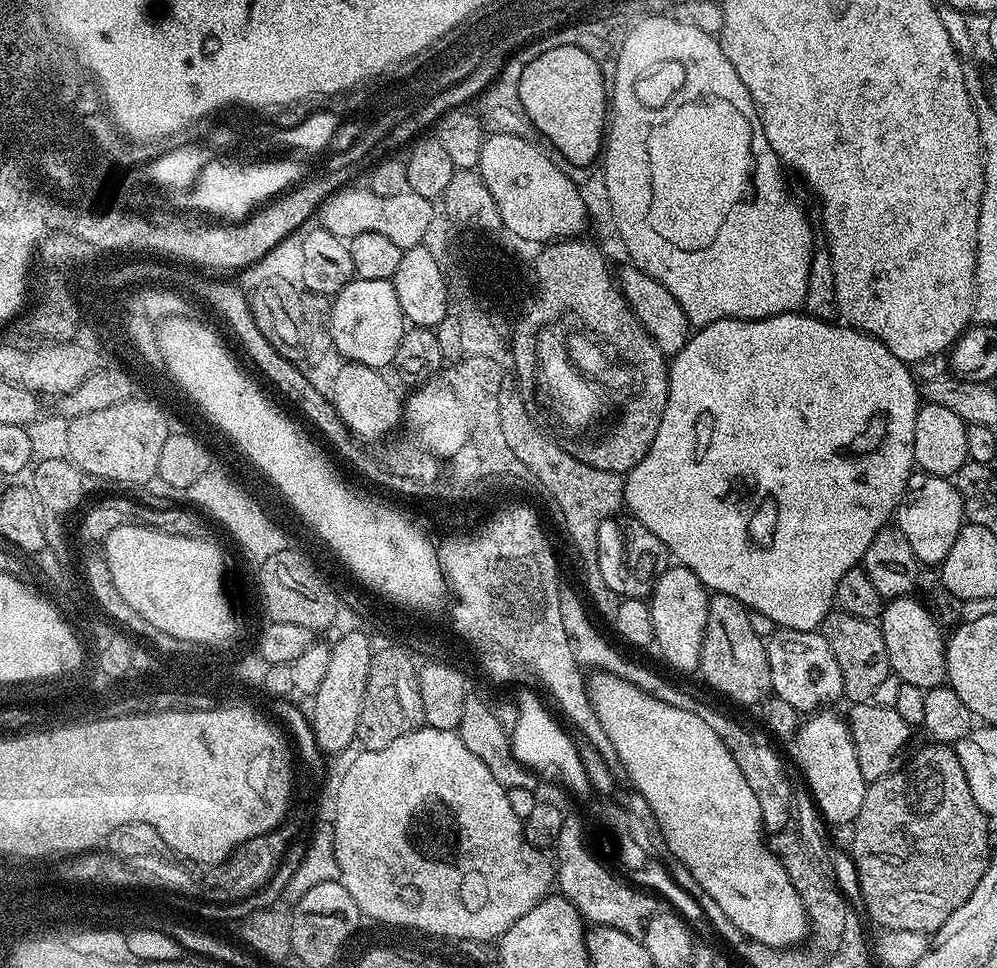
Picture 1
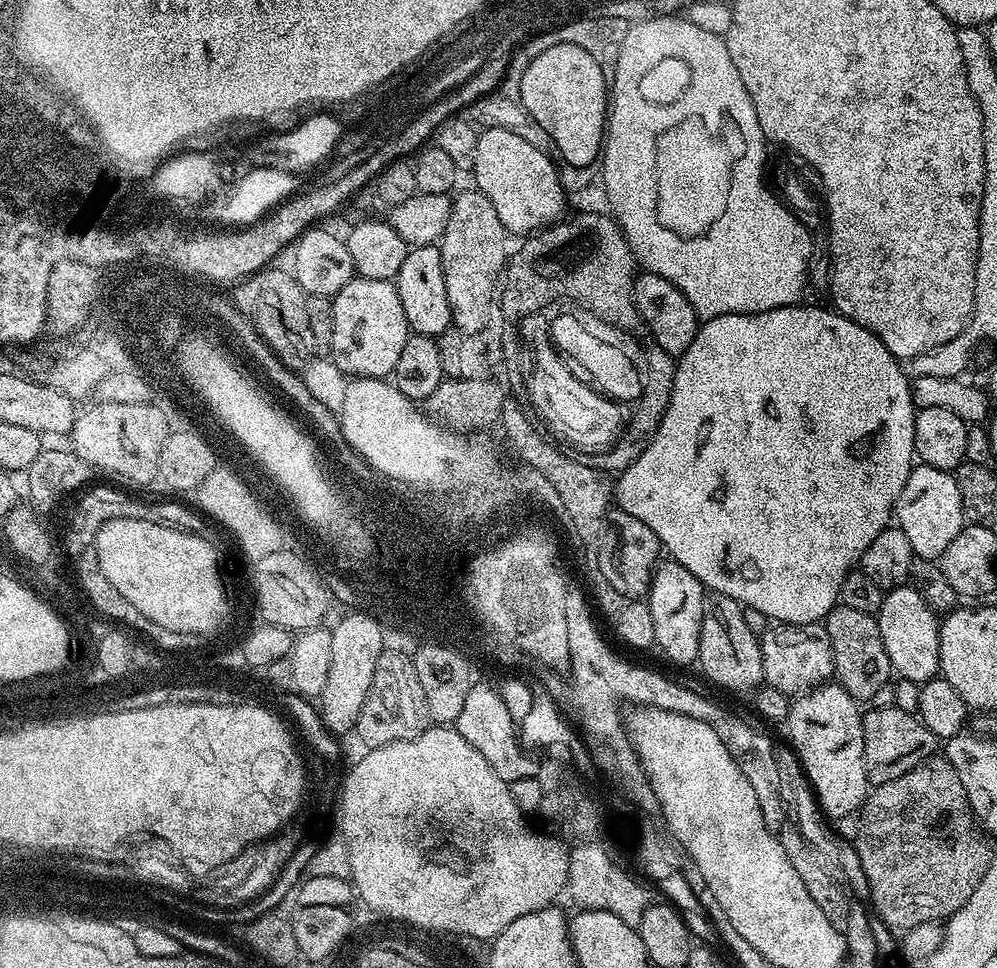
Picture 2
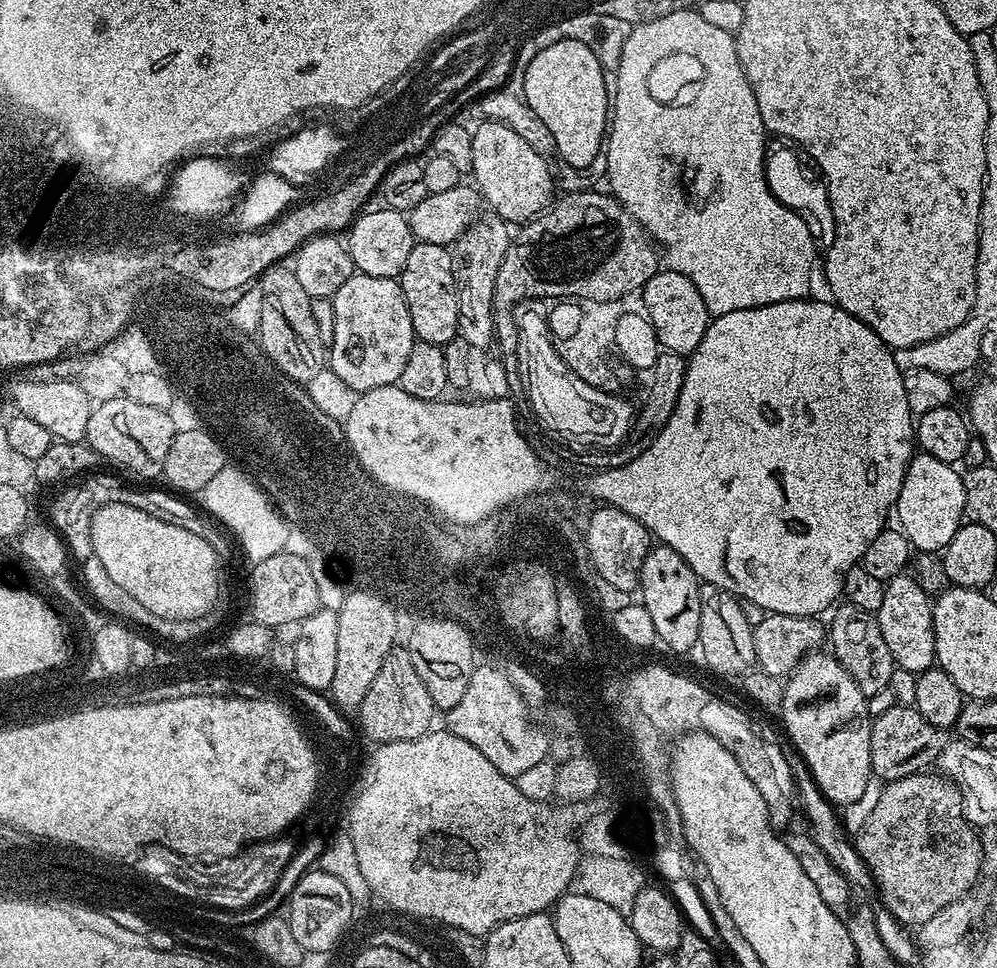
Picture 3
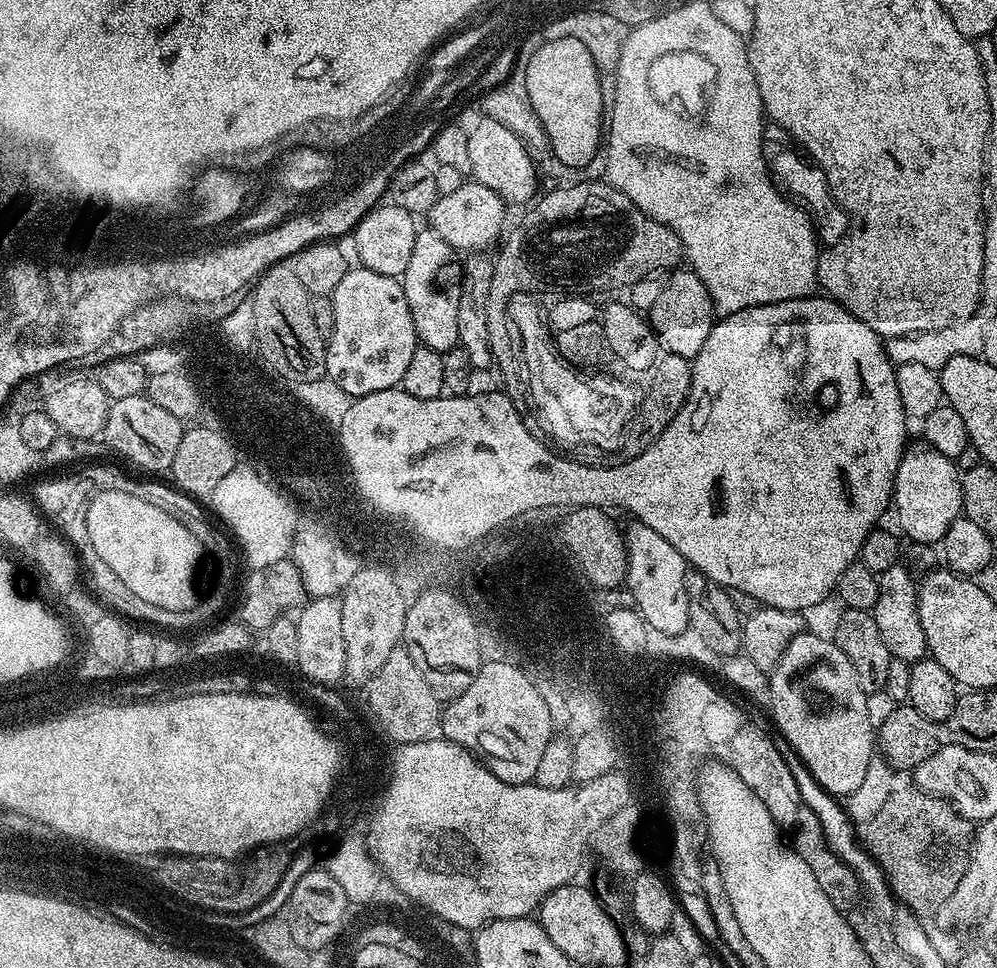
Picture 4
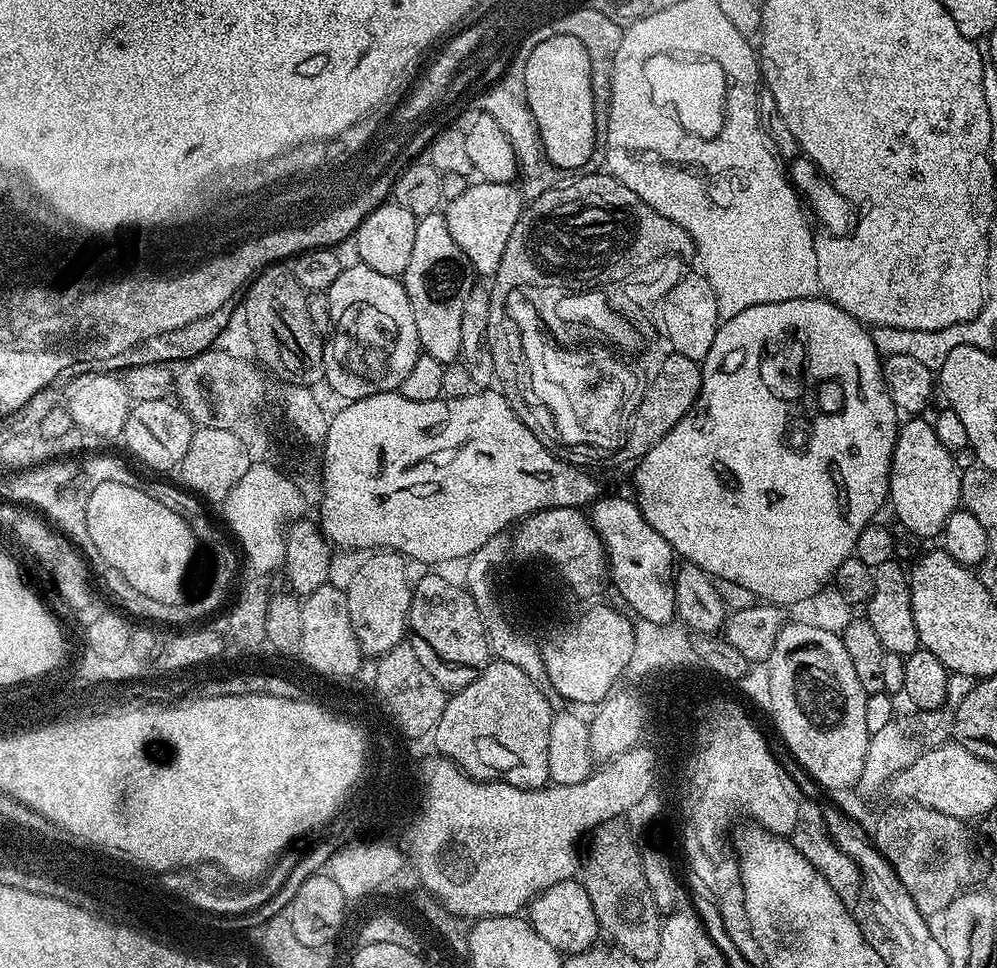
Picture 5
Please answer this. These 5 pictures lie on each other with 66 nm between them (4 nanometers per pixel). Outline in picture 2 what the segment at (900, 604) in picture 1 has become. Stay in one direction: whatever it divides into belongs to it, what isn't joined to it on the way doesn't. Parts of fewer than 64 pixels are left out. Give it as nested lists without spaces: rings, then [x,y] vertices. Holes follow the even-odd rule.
[[[915,586],[887,589],[875,617],[882,630],[886,658],[890,658],[890,666],[899,679],[922,685],[940,676],[940,620]]]

